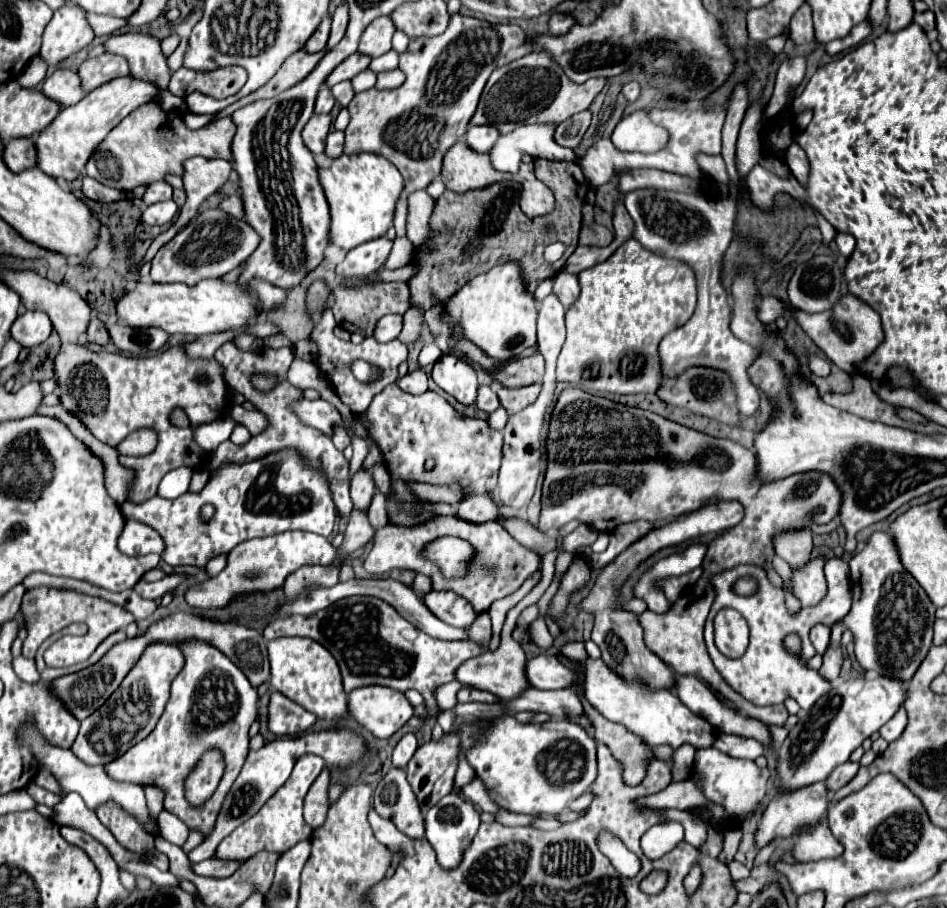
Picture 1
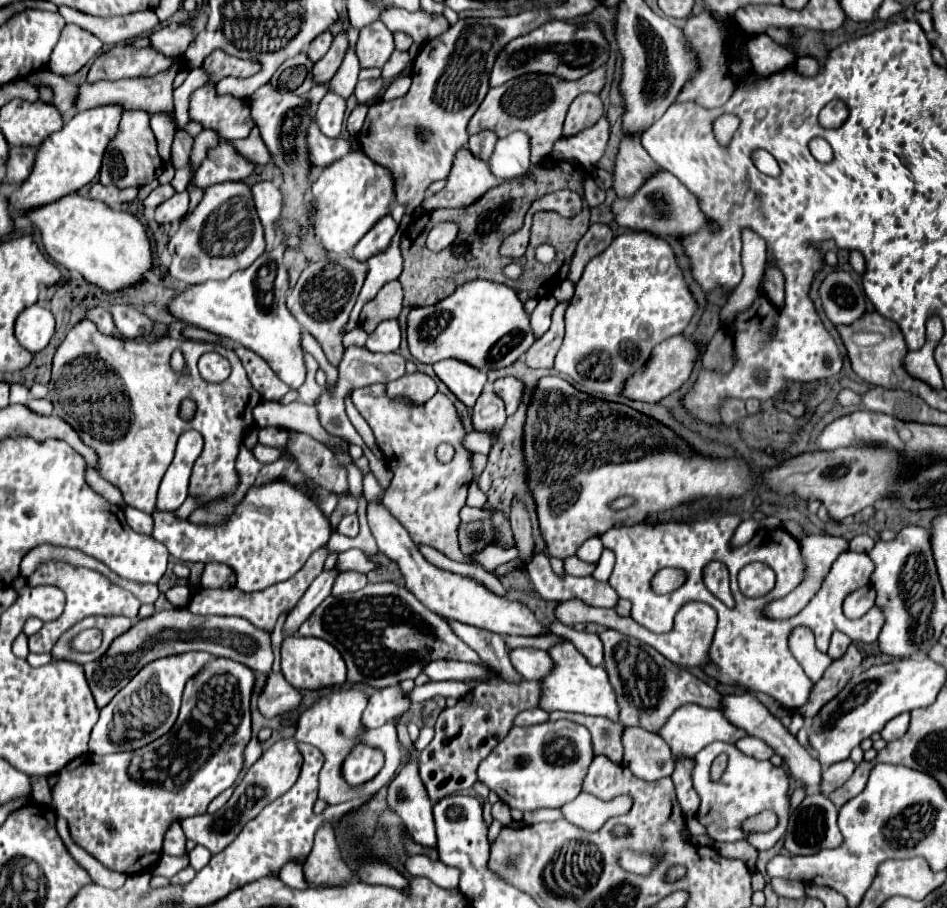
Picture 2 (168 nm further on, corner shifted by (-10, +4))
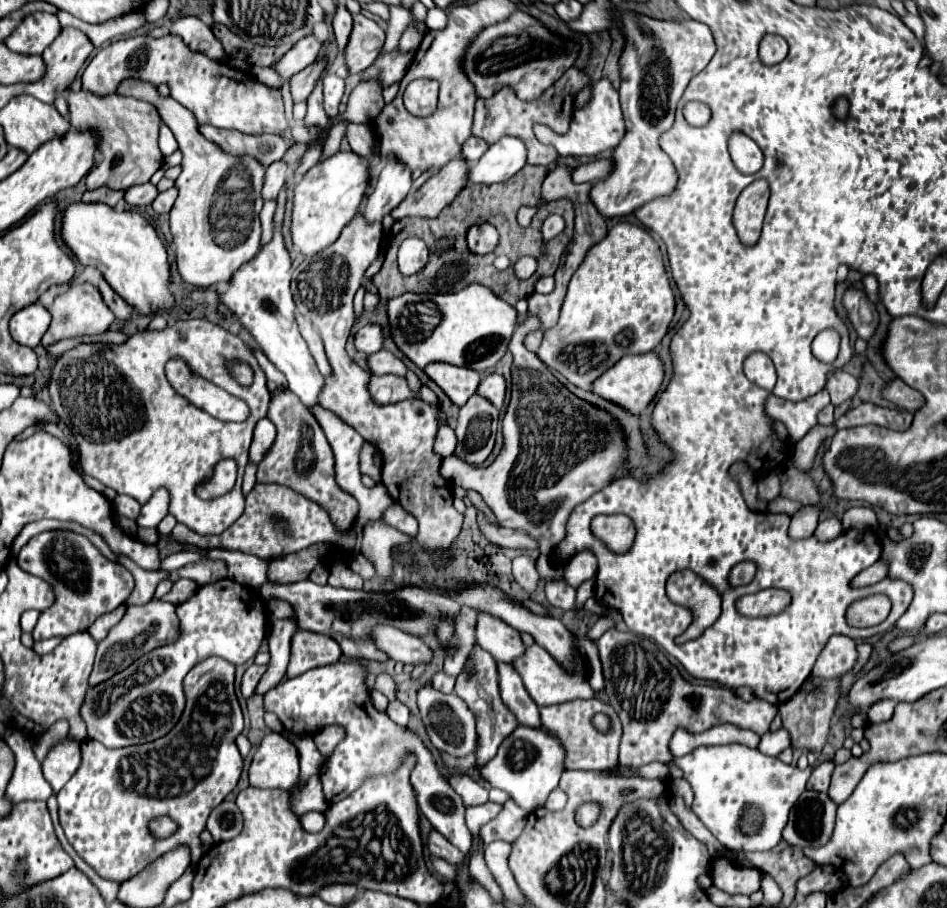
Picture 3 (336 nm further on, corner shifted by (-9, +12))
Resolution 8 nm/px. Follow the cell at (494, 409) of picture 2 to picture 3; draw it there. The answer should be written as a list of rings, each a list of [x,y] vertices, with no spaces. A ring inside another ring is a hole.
[[[473,395],[459,411],[455,435],[457,447],[453,455],[471,465],[481,465],[495,443],[499,411],[487,399]]]

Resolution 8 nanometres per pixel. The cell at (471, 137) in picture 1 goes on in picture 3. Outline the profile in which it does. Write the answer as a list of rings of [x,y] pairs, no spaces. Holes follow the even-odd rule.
[[[471,137],[471,139],[467,139],[467,143],[463,143],[463,151],[461,151],[461,157],[465,159],[465,161],[477,161],[485,151],[487,151],[487,143],[483,143],[481,139],[475,139],[475,137]]]

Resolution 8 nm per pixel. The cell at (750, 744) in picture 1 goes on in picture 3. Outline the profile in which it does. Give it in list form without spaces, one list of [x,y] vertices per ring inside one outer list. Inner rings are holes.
[[[779,729],[775,733],[767,731],[759,743],[759,751],[769,757],[777,757],[787,747],[791,747],[791,739],[787,739],[787,731],[783,731],[783,729]]]

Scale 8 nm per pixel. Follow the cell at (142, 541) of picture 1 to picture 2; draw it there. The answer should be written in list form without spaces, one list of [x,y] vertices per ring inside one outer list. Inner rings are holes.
[[[124,507],[124,515],[128,519],[128,525],[136,531],[136,533],[144,533],[144,535],[152,535],[154,523],[152,523],[152,515],[144,513],[144,511],[136,511],[134,507]]]

